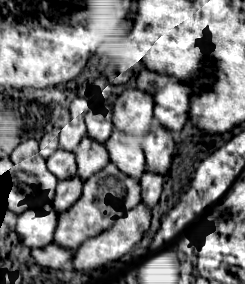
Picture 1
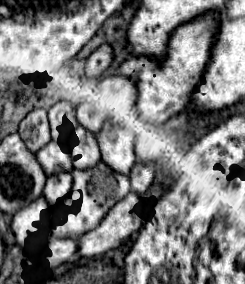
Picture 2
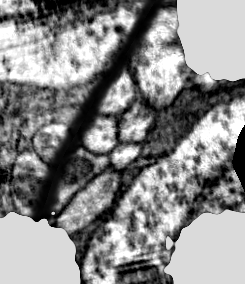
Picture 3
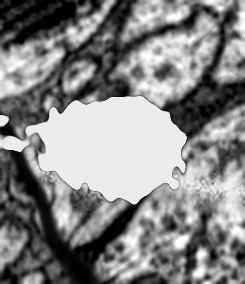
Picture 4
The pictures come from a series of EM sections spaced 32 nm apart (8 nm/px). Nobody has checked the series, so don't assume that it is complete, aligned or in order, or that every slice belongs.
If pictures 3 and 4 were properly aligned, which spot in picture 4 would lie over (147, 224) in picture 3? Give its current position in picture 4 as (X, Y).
(164, 231)

